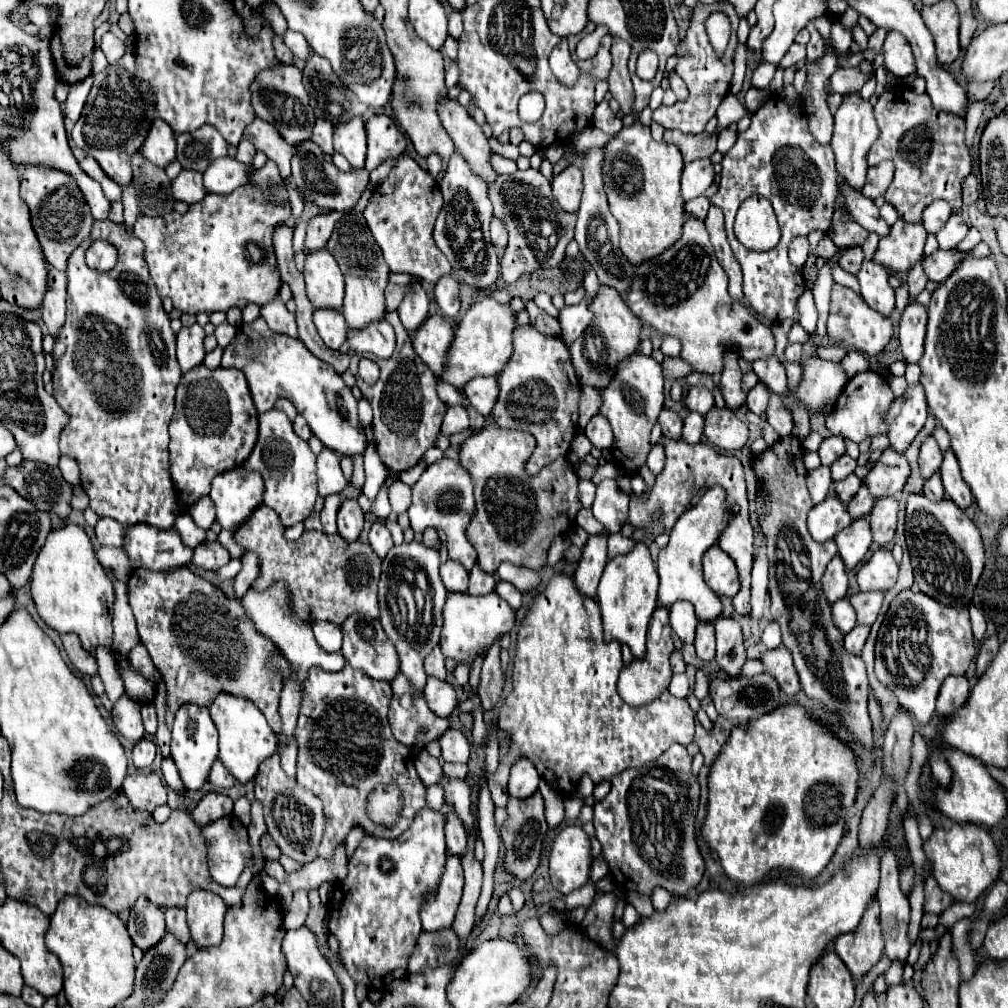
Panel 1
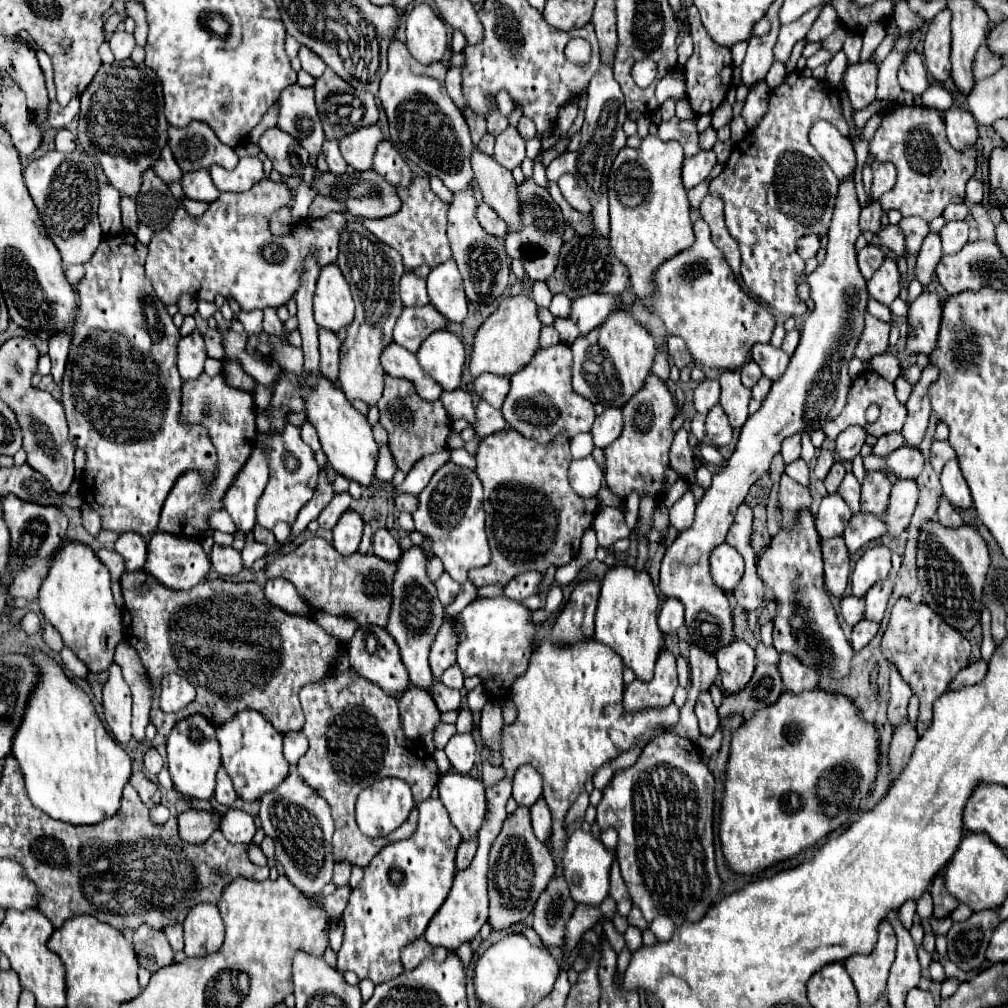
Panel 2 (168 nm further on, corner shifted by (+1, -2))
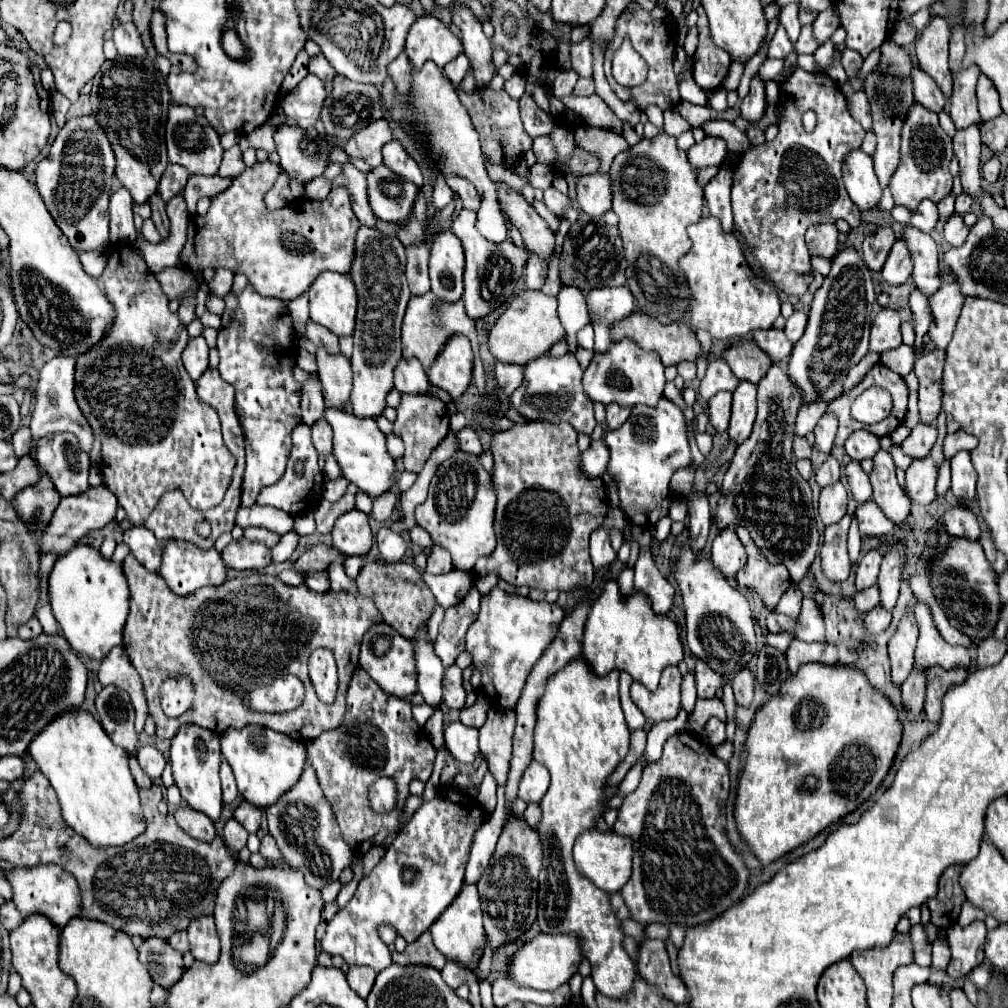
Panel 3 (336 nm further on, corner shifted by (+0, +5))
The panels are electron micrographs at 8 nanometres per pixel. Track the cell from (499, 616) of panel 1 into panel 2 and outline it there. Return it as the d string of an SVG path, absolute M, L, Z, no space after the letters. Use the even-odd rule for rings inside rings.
M483 597L469 603L459 615L457 625L461 629L457 663L465 677L479 677L489 699L503 699L513 681L527 671L529 657L537 647L537 625L531 621L531 611L507 597Z

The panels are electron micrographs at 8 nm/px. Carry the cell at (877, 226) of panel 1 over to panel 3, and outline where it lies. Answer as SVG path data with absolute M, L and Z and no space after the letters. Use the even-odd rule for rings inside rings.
M904 226L902 242L908 246L914 262L912 278L916 288L920 288L926 296L934 294L940 288L938 280L938 246L930 234L920 232L914 226Z

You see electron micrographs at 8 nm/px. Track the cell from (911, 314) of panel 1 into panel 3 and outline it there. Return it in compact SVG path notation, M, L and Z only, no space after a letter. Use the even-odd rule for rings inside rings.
M952 282L952 284L942 284L942 288L928 298L928 302L934 318L934 322L928 328L928 336L936 344L936 348L944 350L952 340L952 332L958 322L964 296L958 290L958 286Z

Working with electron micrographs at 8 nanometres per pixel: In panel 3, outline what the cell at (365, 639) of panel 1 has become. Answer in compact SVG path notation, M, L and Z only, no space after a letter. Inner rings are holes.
M384 622L372 624L366 630L366 636L362 638L362 646L360 646L360 660L358 660L358 664L388 694L394 694L398 698L410 698L414 692L418 692L418 688L416 688L416 668L414 668L412 642L408 638L400 636L398 632L394 632L394 628L390 628Z

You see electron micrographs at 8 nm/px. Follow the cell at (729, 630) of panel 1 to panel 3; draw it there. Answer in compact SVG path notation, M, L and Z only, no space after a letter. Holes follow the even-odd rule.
M742 668L740 672L734 674L732 678L732 690L736 696L736 702L740 706L748 706L752 702L752 694L754 694L754 676L750 672L750 668Z

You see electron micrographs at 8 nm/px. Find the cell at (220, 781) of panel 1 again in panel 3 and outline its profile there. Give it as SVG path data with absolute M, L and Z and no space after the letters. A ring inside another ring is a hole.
M222 762L222 766L220 766L220 778L222 778L224 804L230 804L238 796L238 788L236 788L236 780L234 780L234 772L232 772L230 764Z

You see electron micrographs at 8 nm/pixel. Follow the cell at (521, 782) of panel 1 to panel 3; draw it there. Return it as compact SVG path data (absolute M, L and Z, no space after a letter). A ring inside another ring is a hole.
M532 760L520 778L518 798L526 802L540 802L548 790L548 782L550 782L548 768Z

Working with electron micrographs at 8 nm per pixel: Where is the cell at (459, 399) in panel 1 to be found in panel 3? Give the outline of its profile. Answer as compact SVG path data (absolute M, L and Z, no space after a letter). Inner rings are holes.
M402 358L394 368L394 384L398 392L408 394L426 394L432 384L418 360L406 360Z

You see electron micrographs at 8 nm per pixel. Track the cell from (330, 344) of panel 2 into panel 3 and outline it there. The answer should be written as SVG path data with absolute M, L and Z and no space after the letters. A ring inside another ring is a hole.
M320 346L316 352L316 362L326 406L344 408L350 400L350 388L352 388L350 360L342 352L330 354L326 346Z

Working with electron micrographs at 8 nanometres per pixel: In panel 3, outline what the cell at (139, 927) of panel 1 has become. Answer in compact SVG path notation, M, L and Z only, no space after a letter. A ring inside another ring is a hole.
M162 938L144 940L138 948L138 958L150 972L152 980L162 988L170 988L182 976L182 954L170 948L170 944Z

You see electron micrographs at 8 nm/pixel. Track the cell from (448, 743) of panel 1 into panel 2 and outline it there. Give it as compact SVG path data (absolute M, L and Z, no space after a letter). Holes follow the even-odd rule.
M455 733L447 747L445 747L445 753L447 753L447 759L451 761L451 765L459 771L459 773L469 773L475 765L475 753L477 753L477 745L471 737L471 733Z

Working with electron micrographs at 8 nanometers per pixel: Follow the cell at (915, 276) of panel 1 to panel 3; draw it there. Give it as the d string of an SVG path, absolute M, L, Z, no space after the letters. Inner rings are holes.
M948 194L942 202L938 202L938 224L944 224L954 214L954 196Z

